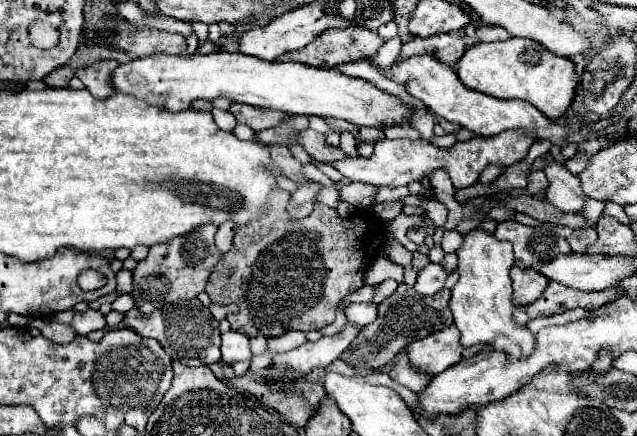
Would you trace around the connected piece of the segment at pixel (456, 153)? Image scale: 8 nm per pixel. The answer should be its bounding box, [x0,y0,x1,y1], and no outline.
[334,133,532,187]

